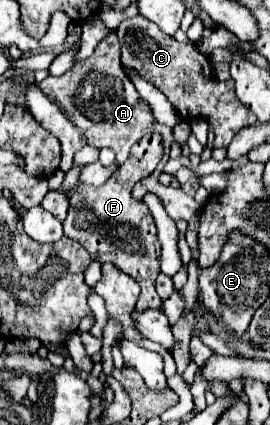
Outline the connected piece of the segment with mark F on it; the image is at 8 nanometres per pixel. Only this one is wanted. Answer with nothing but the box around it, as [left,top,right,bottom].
[63,133,163,311]

